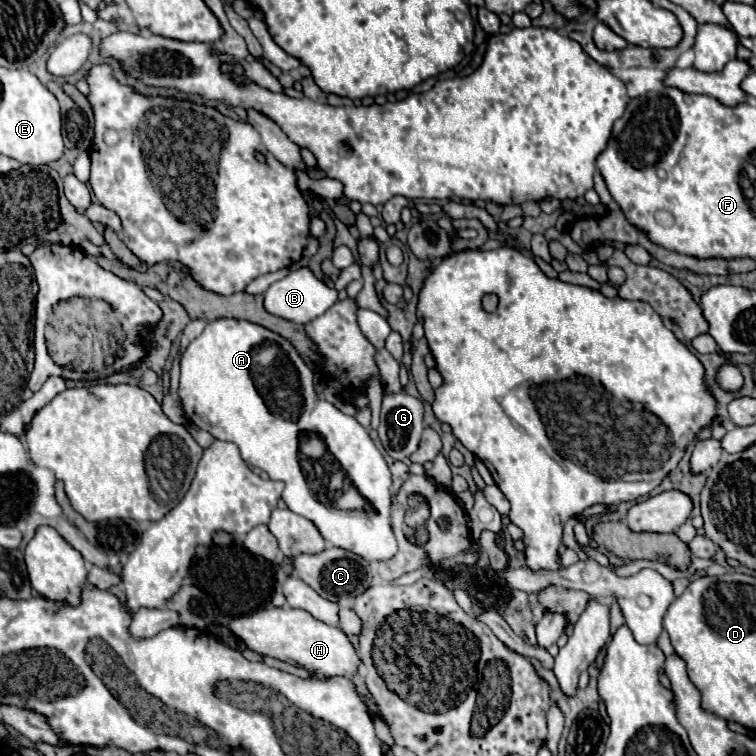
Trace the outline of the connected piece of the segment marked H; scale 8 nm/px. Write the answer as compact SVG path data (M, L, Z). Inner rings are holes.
M288 605L286 607L266 607L252 615L230 621L228 629L232 631L232 635L242 639L248 649L252 649L260 655L268 655L268 657L304 667L310 673L318 673L324 677L336 677L336 675L350 677L356 673L358 655L356 655L352 643L348 641L348 637L338 627L320 623L306 611L292 609Z

